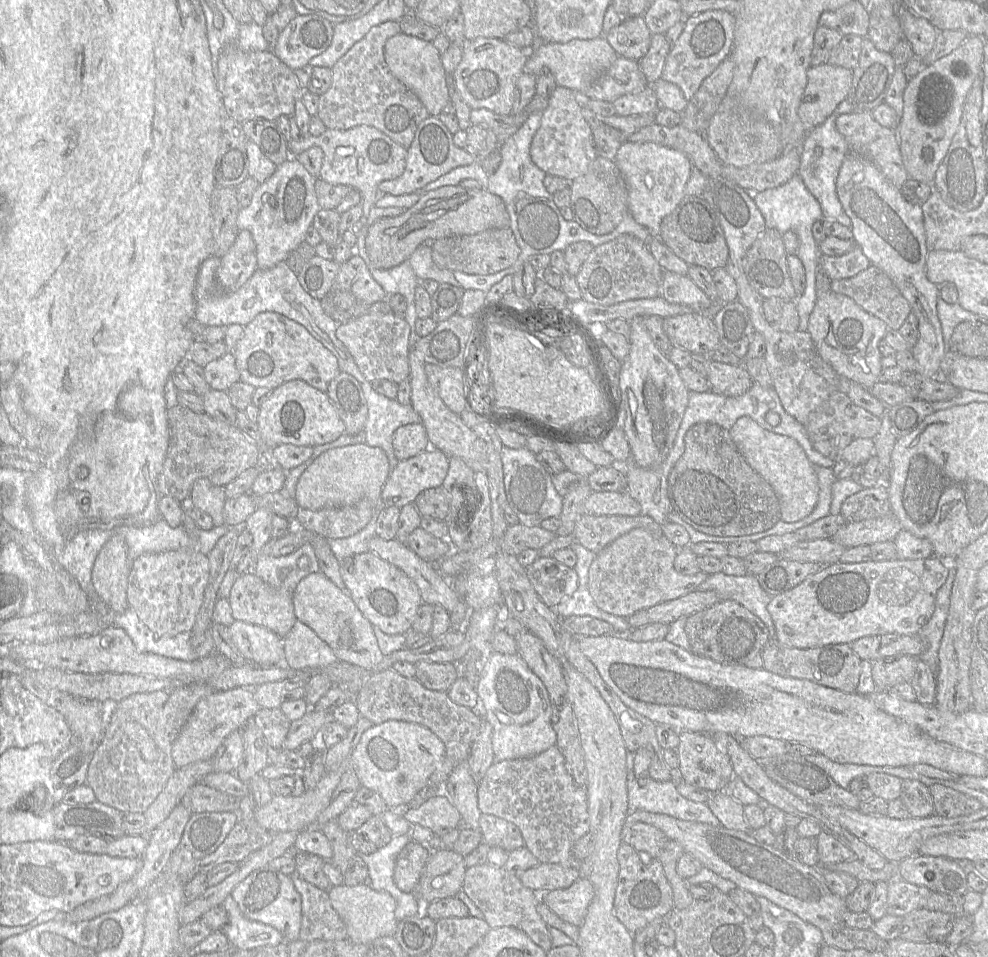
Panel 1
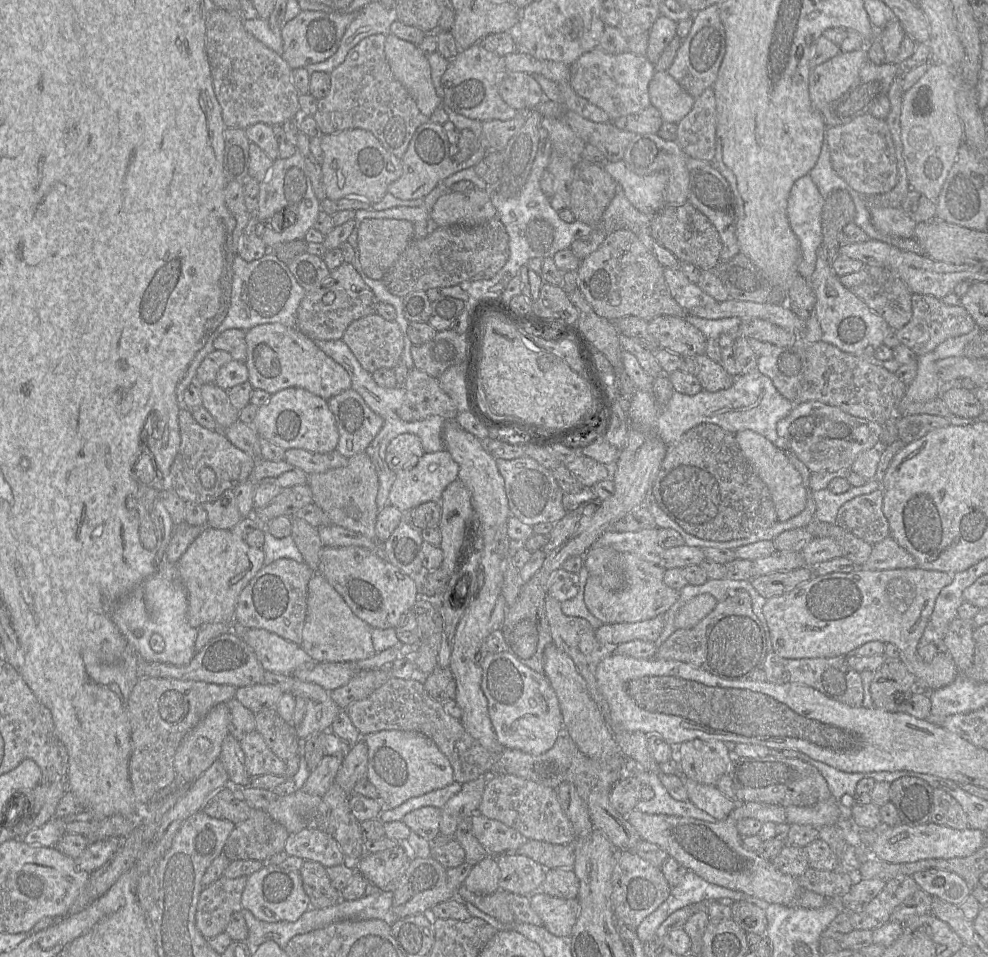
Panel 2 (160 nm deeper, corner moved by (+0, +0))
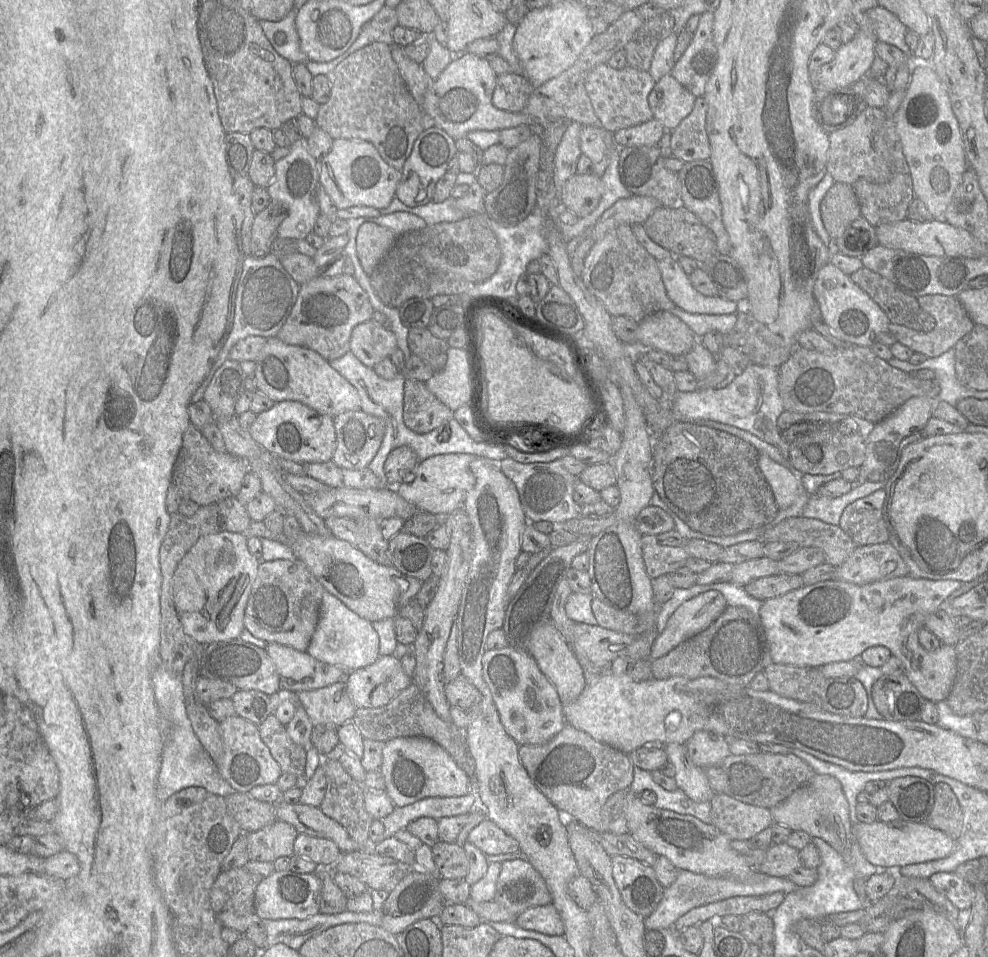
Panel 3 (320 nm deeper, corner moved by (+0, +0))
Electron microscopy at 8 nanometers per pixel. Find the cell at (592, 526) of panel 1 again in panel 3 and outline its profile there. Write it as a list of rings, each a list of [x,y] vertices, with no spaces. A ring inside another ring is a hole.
[[[642,535],[641,543],[645,569],[651,579],[683,567],[690,557],[683,546],[660,545],[655,535]]]

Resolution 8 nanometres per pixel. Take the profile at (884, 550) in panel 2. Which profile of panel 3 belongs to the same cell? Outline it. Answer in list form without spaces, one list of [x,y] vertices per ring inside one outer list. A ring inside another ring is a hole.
[[[887,541],[879,544],[856,546],[851,555],[837,567],[834,579],[864,585],[878,580],[886,580],[906,576],[908,574],[908,566],[903,561],[898,551]],[[888,562],[894,562],[896,564],[894,570],[891,572],[886,571],[886,564]]]

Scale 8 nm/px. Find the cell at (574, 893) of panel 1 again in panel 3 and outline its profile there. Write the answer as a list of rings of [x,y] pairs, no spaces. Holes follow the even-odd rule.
[[[552,903],[528,908],[514,922],[522,929],[549,936],[561,936],[564,933],[562,919]]]

